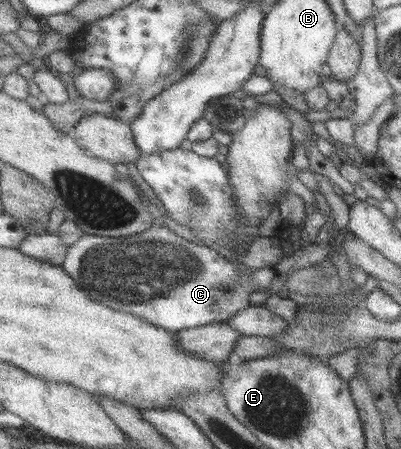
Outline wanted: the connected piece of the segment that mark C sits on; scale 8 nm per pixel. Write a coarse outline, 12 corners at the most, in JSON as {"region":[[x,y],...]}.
{"region":[[168,227],[85,234],[64,267],[96,301],[178,332],[270,287]]}

